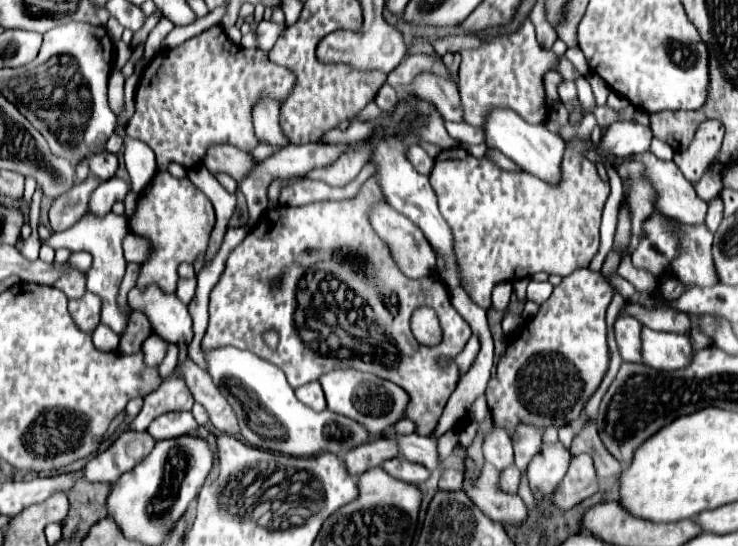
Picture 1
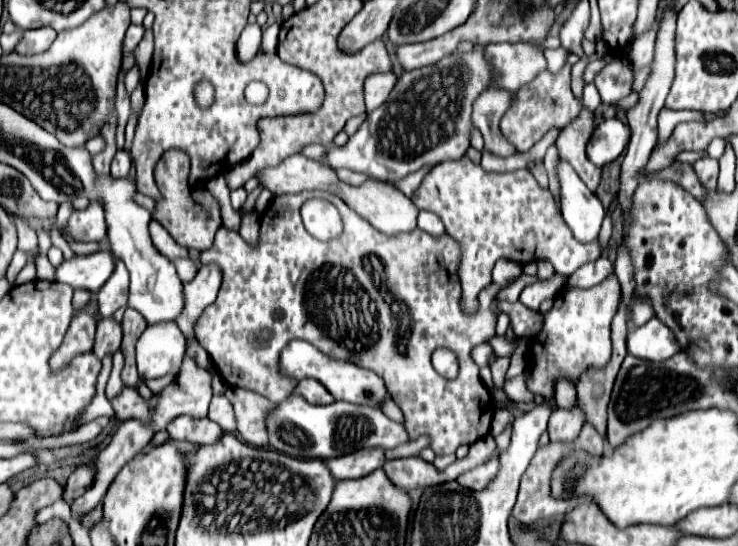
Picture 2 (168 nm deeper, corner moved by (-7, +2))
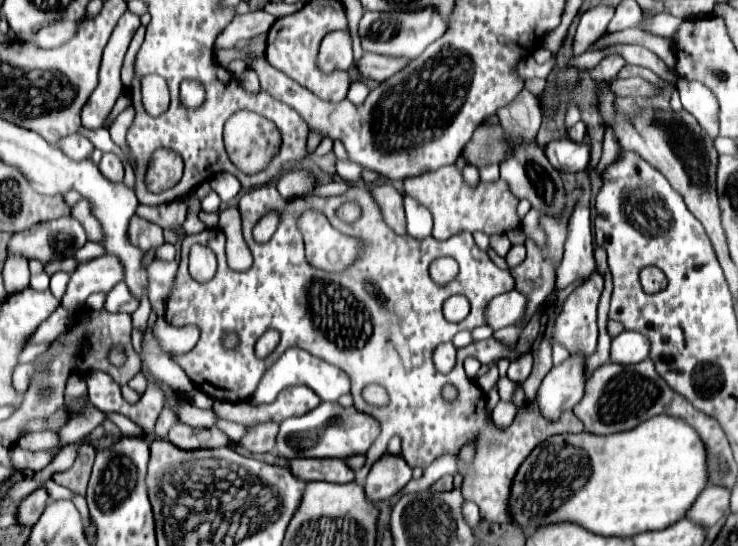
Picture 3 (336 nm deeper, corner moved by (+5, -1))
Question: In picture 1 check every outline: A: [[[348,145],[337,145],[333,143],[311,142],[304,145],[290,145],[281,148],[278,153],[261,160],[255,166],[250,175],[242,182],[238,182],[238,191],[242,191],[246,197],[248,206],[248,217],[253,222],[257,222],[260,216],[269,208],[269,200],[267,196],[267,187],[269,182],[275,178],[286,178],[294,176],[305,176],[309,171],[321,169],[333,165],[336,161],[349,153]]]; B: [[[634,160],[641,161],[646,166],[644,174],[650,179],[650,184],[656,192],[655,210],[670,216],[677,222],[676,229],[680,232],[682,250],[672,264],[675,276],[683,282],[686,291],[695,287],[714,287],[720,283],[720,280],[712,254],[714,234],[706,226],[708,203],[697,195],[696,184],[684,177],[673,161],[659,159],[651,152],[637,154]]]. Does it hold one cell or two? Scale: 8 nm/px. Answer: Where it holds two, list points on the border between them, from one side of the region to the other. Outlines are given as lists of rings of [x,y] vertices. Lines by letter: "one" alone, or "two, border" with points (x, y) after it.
A: one
B: two, border (677, 223), (691, 225), (705, 224)

